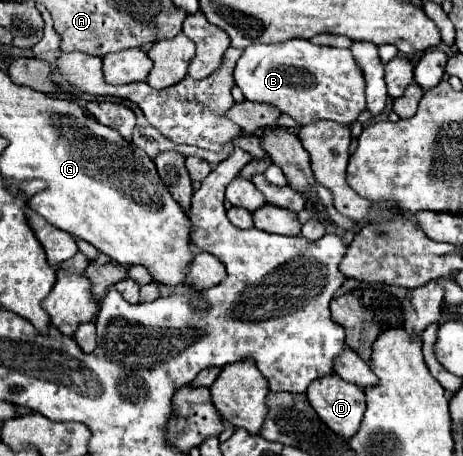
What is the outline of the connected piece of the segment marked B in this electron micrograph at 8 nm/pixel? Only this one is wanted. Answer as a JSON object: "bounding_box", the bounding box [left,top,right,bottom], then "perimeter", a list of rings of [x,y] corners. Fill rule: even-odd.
{"bounding_box":[235,38,365,126],"perimeter":[[[291,38],[277,44],[251,44],[249,48],[243,50],[241,58],[237,60],[235,84],[241,88],[247,100],[273,104],[281,112],[289,114],[301,126],[317,122],[317,120],[333,120],[333,122],[349,126],[365,110],[363,76],[351,56],[351,50],[315,46],[305,38]]]}

